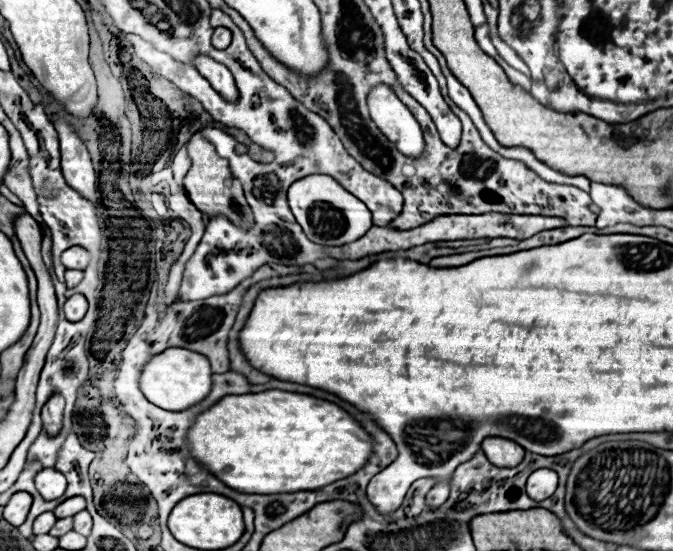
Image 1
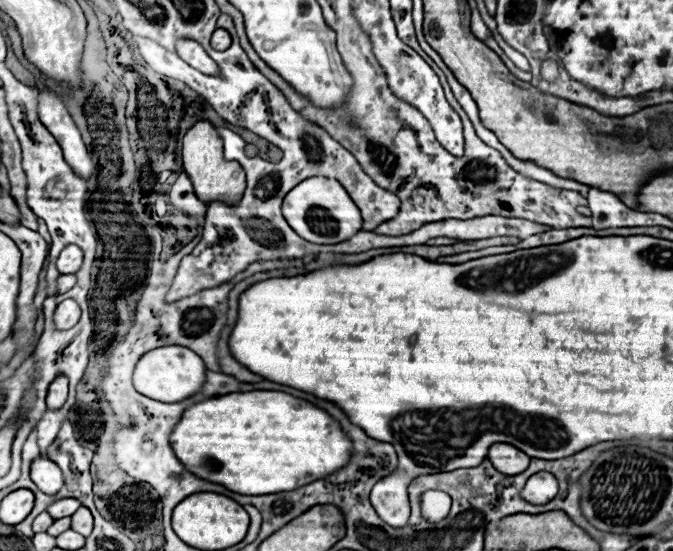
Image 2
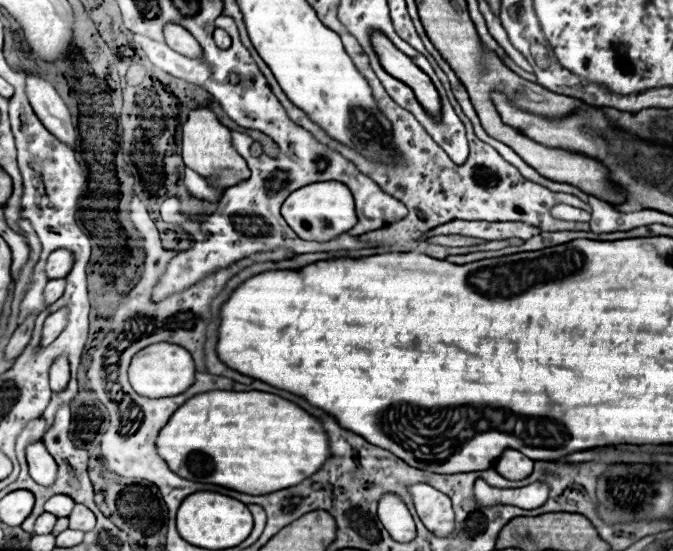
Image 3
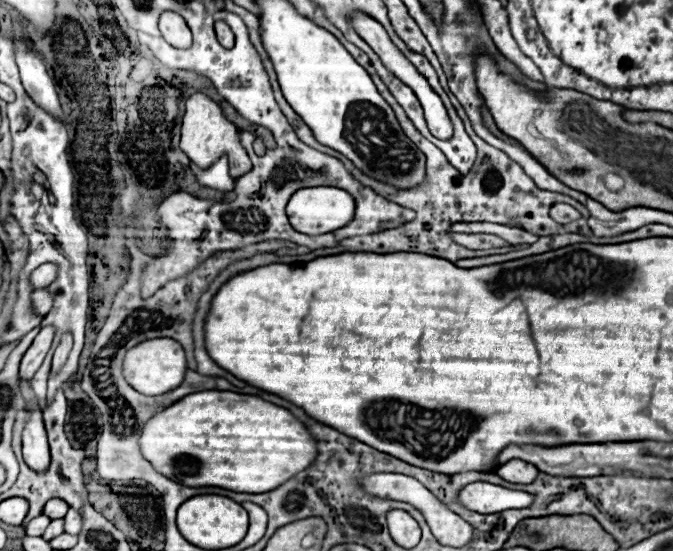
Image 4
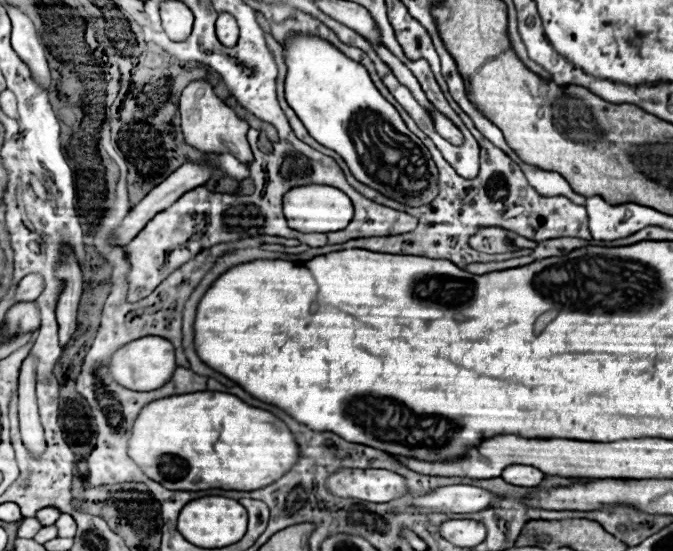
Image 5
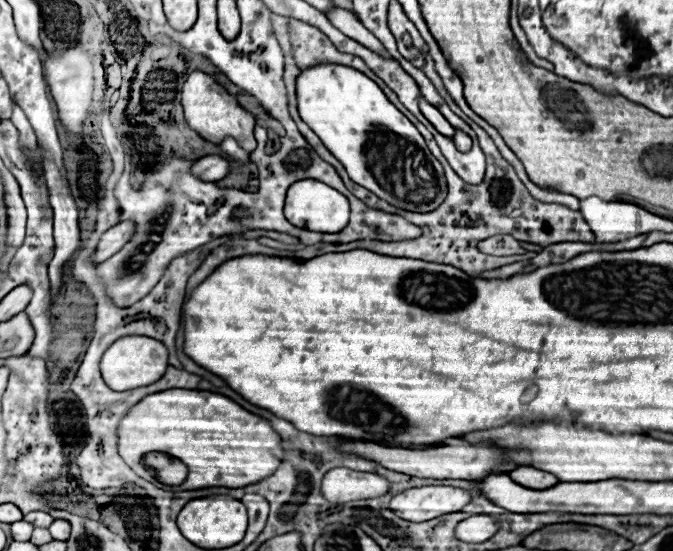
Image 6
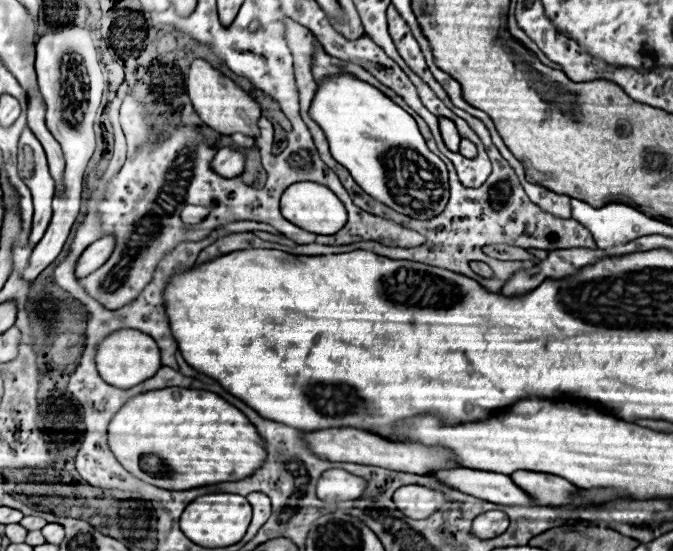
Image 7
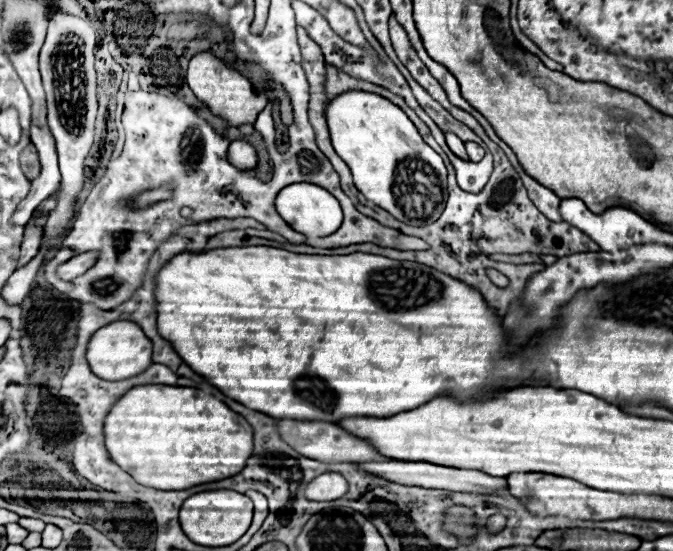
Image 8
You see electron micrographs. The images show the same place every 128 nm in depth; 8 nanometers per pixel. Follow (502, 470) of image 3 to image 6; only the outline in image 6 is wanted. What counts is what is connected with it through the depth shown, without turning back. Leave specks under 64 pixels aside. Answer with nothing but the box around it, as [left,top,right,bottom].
[508,466,560,490]

